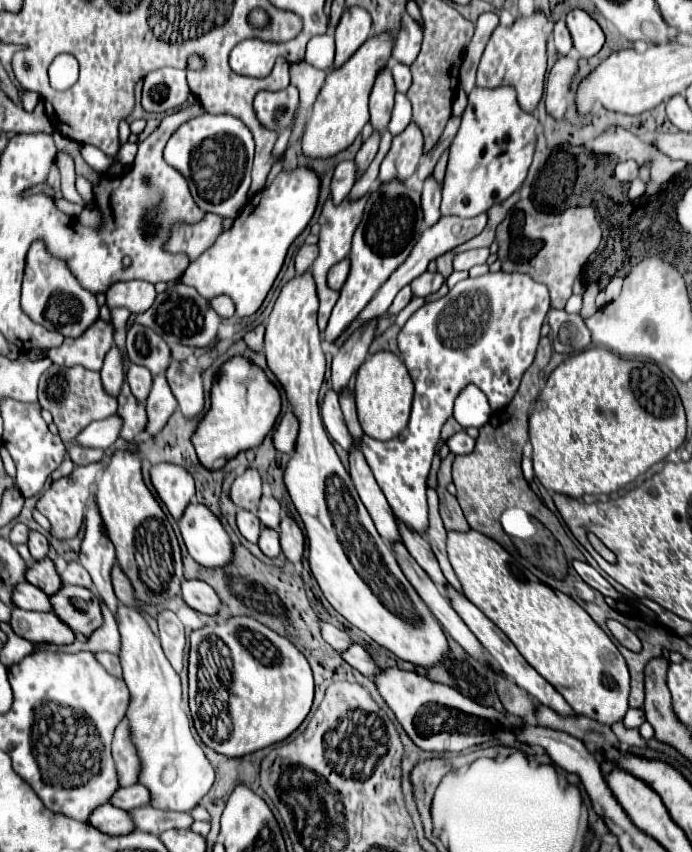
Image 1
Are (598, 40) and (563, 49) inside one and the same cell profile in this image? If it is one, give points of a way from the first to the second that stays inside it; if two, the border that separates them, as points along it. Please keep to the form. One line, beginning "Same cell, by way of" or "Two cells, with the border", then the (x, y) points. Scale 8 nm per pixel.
Two cells, with the border (563, 18), (566, 20), (568, 29), (570, 30), (570, 35), (572, 36), (574, 53)

